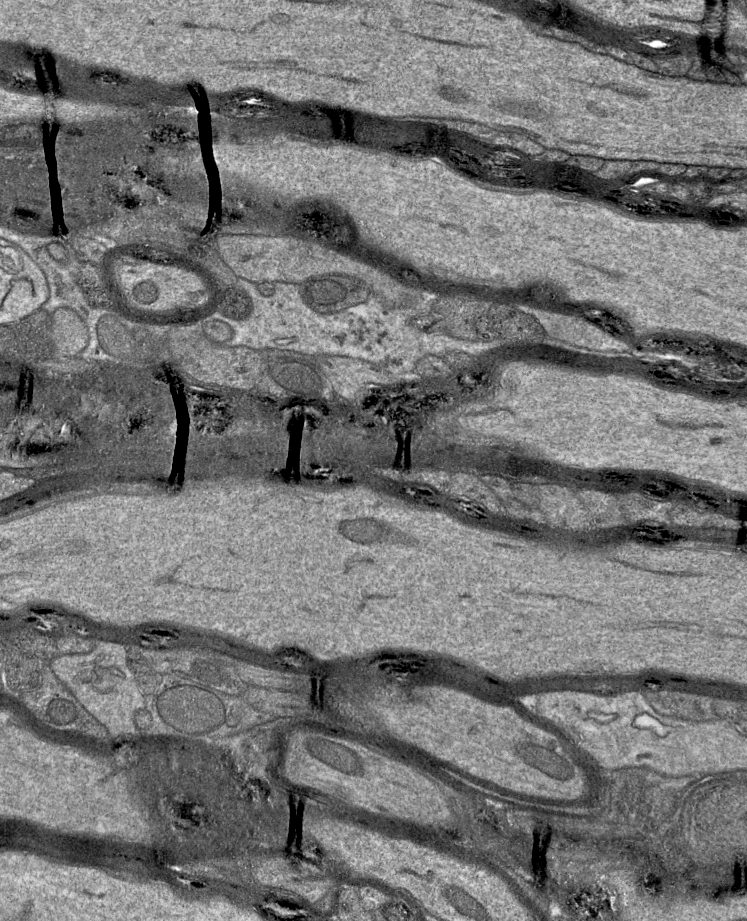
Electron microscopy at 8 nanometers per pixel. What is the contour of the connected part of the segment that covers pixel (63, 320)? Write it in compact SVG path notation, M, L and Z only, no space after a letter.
M58 308L50 317L50 341L58 359L79 355L88 345L88 329L79 315L69 308Z

